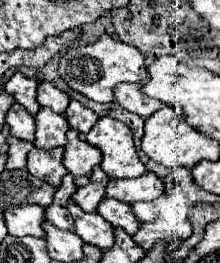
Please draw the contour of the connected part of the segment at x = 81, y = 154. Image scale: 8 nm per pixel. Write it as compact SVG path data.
M69 130L63 164L69 170L69 174L73 174L77 186L87 184L87 180L91 178L93 166L97 166L99 162L101 162L99 148L95 148L93 144L81 140L77 130Z

